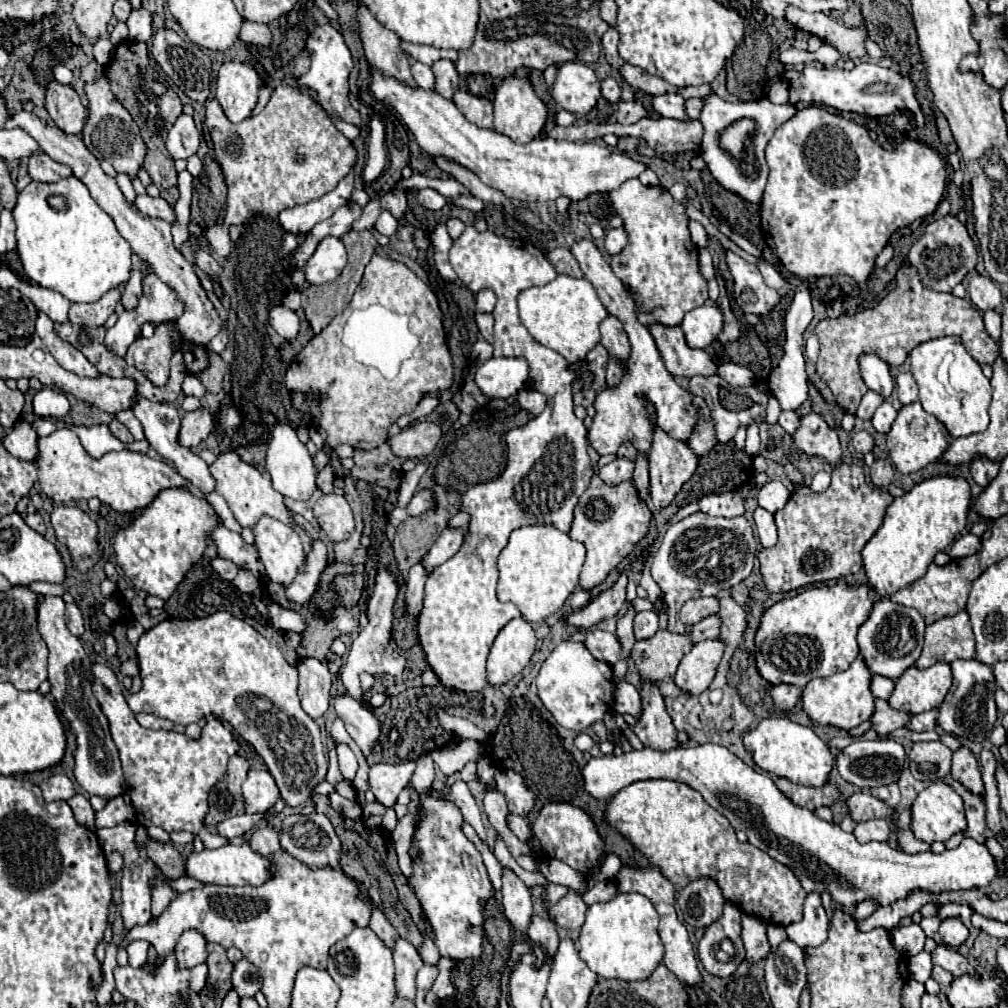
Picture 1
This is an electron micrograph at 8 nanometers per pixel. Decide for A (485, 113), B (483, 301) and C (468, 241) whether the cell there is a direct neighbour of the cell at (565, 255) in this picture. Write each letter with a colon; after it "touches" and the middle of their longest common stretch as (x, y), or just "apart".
A: apart
B: apart
C: touches (550, 262)

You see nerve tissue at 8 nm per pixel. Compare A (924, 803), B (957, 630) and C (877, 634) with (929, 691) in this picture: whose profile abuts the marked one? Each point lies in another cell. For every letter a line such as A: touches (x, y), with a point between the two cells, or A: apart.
A: apart
B: touches (932, 664)
C: touches (903, 672)

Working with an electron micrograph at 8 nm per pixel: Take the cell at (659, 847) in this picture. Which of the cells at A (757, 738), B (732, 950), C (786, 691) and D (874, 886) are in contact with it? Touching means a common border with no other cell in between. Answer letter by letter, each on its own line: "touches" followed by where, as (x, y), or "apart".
A: apart
B: touches (734, 906)
C: apart
D: touches (688, 786)

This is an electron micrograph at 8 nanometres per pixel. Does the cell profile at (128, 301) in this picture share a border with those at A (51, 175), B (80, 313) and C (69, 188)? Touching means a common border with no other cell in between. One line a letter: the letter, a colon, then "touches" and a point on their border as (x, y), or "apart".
A: apart
B: touches (121, 296)
C: touches (128, 279)

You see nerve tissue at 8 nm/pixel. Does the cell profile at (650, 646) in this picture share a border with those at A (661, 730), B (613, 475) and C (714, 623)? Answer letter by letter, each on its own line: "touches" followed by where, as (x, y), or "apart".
A: touches (650, 680)
B: apart
C: touches (691, 636)

